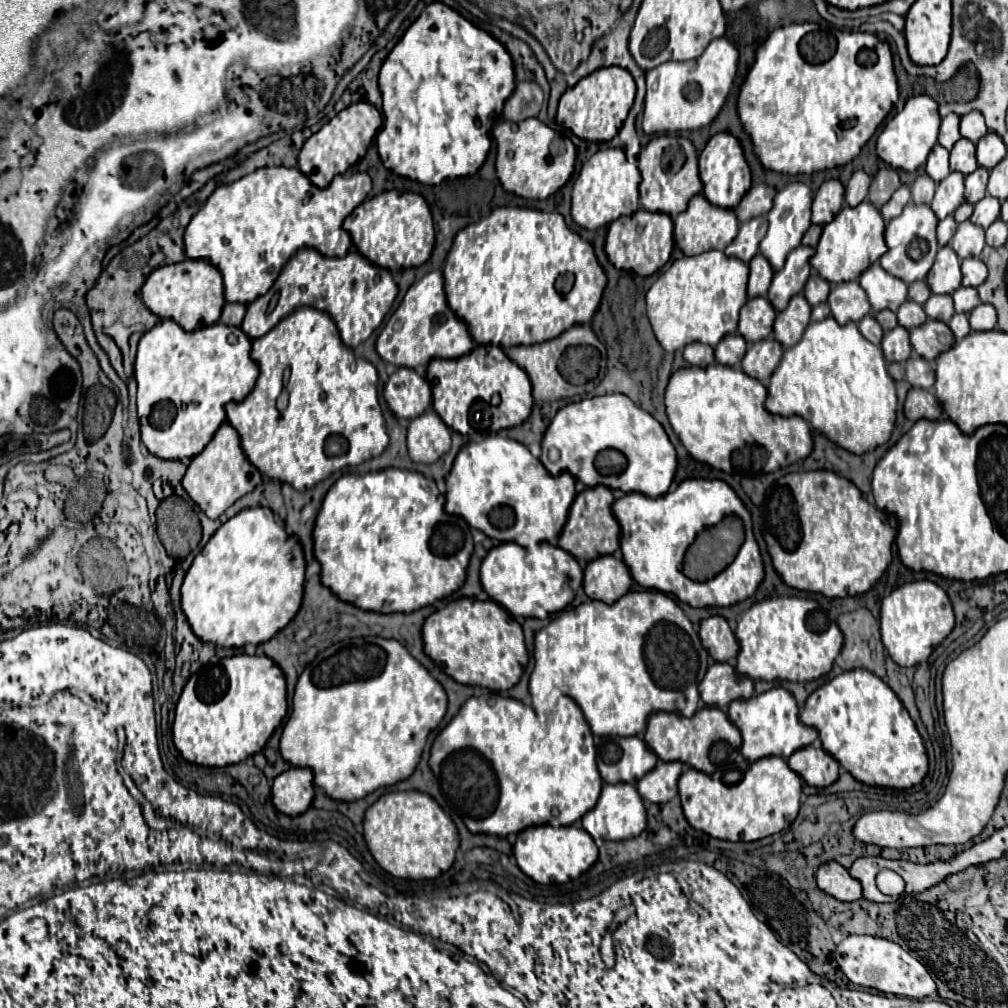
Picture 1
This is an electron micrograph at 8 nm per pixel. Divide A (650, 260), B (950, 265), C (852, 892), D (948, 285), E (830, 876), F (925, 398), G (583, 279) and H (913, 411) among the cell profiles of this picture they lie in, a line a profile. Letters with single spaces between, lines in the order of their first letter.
A
B D
C E
F H
G

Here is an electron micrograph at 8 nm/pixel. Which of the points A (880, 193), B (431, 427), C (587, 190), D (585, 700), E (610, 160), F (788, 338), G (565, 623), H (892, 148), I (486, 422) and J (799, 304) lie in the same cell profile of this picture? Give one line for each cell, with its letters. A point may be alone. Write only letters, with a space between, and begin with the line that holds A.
A
B
C E
D G
F J
H
I

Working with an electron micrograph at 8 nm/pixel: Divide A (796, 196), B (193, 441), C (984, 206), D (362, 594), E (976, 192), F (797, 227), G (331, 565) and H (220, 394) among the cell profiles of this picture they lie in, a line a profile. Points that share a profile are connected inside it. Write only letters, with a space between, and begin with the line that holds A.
A F
B H
C
D G
E

